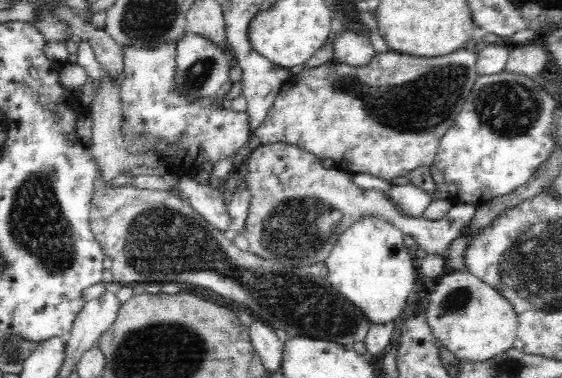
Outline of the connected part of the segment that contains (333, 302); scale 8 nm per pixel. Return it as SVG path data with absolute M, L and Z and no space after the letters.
M98 181L96 186L93 186L93 196L91 200L92 203L89 213L90 230L92 230L92 233L96 236L98 243L101 244L104 255L108 255L108 257L112 258L110 271L114 283L131 286L138 283L144 285L148 283L160 283L162 285L165 283L190 283L190 285L198 285L198 287L202 287L204 291L209 289L212 293L218 293L218 295L222 295L222 297L226 297L226 299L232 299L232 301L236 301L236 303L242 303L244 307L250 307L250 311L254 313L254 318L262 320L262 322L268 324L273 330L283 329L290 335L310 336L314 339L323 339L324 341L331 341L340 345L350 345L350 348L352 348L354 343L364 341L364 337L366 337L366 333L369 331L369 327L371 326L369 317L362 314L362 311L354 306L350 300L346 300L346 298L342 297L340 292L330 285L326 277L322 279L322 276L312 277L312 275L306 275L306 277L302 279L302 271L306 270L301 266L284 266L277 262L258 257L250 251L240 250L238 247L234 246L232 239L229 238L227 234L222 233L218 228L212 226L211 220L208 221L202 218L190 203L180 200L178 196L174 196L169 190L140 189L134 188L133 186L114 188L108 186L103 181Z

